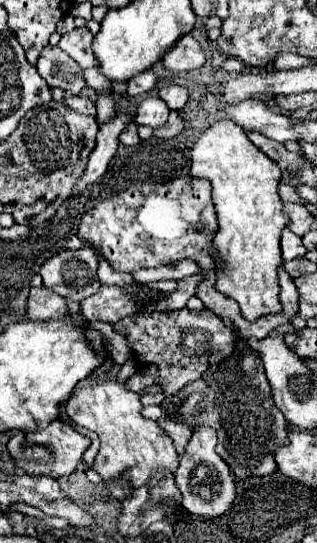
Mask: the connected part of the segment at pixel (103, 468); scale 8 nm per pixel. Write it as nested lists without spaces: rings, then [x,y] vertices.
[[[109,378],[107,382],[99,386],[77,388],[71,400],[67,402],[67,414],[73,422],[93,430],[99,436],[101,446],[95,456],[93,468],[99,472],[103,480],[117,478],[121,470],[129,468],[131,482],[135,484],[135,488],[139,488],[149,482],[151,470],[165,468],[165,480],[153,486],[153,502],[161,498],[181,500],[181,494],[175,486],[173,470],[171,470],[171,468],[177,468],[177,452],[173,448],[173,440],[165,434],[165,430],[159,428],[157,422],[147,420],[141,414],[143,404],[139,398],[141,396],[137,392],[131,392],[129,388],[125,388],[125,382],[119,382],[117,378]]]

